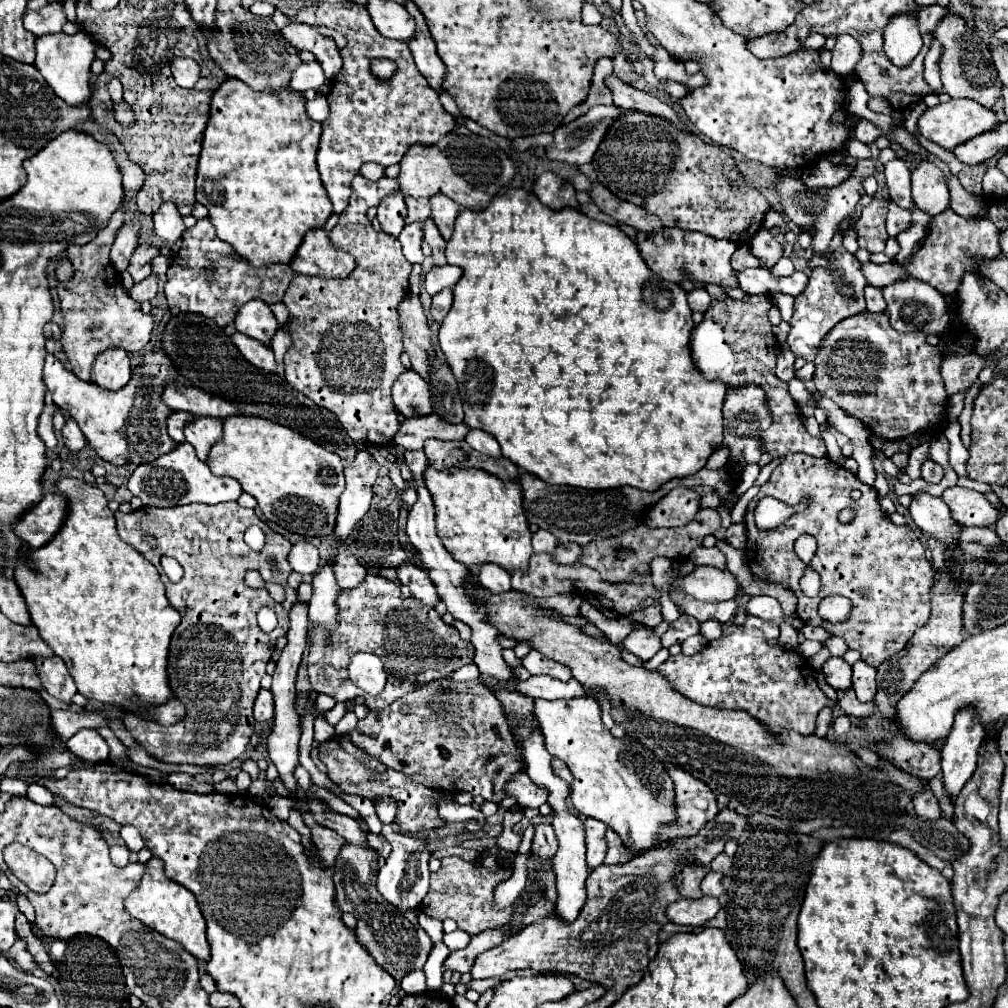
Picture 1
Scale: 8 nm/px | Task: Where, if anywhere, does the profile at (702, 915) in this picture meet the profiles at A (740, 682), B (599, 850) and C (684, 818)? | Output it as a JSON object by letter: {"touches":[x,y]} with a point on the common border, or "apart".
{"A":"apart","B":"apart","C":"apart"}

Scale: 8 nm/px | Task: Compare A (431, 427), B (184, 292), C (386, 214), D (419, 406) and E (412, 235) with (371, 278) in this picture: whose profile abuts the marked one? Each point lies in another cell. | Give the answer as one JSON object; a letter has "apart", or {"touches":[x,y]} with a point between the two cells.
{"A":{"touches":[397,428]},"B":{"touches":[288,287]},"C":{"touches":[385,196]},"D":{"touches":[391,396]},"E":{"touches":[403,252]}}

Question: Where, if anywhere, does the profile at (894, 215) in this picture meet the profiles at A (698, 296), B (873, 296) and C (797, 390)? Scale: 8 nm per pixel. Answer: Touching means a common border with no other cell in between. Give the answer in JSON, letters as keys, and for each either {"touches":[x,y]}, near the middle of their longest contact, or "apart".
{"A":"apart","B":"apart","C":"apart"}

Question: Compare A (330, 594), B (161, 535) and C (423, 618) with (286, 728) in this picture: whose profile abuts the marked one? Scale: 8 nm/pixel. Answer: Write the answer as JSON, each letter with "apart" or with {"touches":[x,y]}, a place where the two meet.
{"A":{"touches":[308,614]},"B":{"touches":[289,618]},"C":{"touches":[307,634]}}

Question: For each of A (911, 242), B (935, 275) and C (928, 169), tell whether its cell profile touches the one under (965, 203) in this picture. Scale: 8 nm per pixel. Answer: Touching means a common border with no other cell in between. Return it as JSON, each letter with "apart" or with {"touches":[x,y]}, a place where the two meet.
{"A":"apart","B":{"touches":[959,214]},"C":{"touches":[948,192]}}

